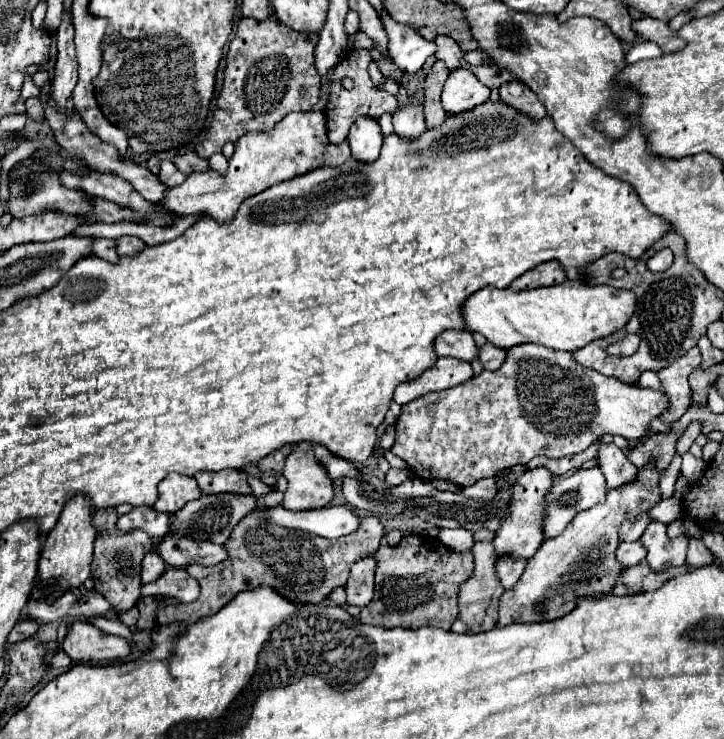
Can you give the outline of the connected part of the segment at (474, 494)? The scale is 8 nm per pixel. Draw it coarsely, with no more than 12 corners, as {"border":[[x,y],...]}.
{"border":[[484,478],[458,492],[476,502],[490,502],[498,490]]}

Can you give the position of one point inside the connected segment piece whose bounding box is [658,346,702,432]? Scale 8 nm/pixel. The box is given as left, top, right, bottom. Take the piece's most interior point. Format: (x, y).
(674, 379)

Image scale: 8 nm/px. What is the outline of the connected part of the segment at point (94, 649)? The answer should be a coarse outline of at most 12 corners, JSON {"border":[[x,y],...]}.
{"border":[[76,620],[62,642],[74,664],[126,658],[130,644]]}

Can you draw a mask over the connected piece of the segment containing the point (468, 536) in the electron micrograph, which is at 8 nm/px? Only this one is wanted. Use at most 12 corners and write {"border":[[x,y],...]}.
{"border":[[442,528],[438,540],[452,550],[470,550],[472,532]]}

